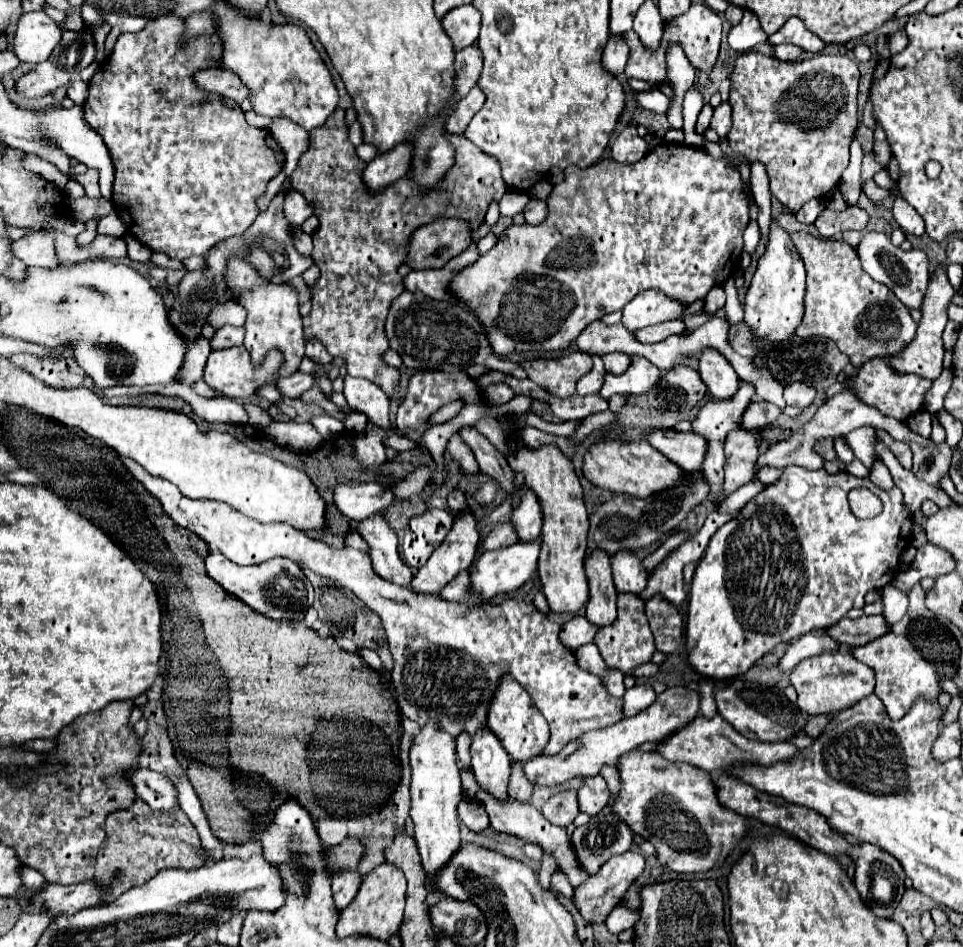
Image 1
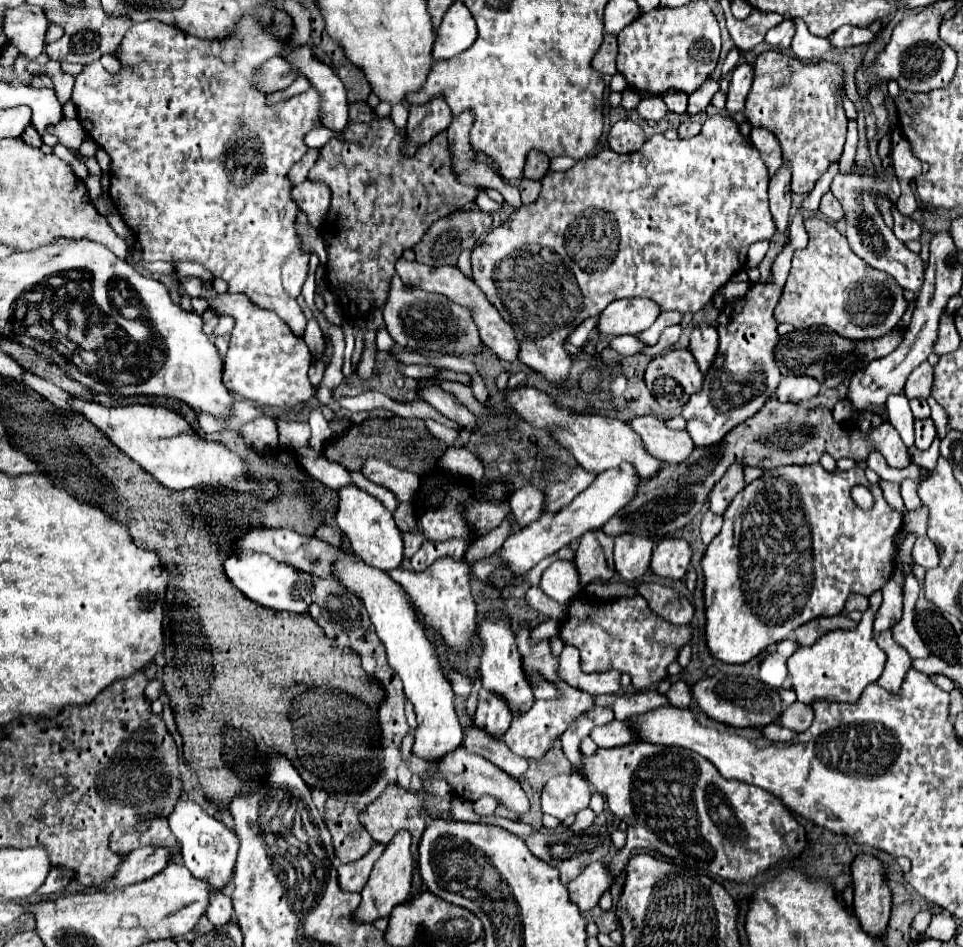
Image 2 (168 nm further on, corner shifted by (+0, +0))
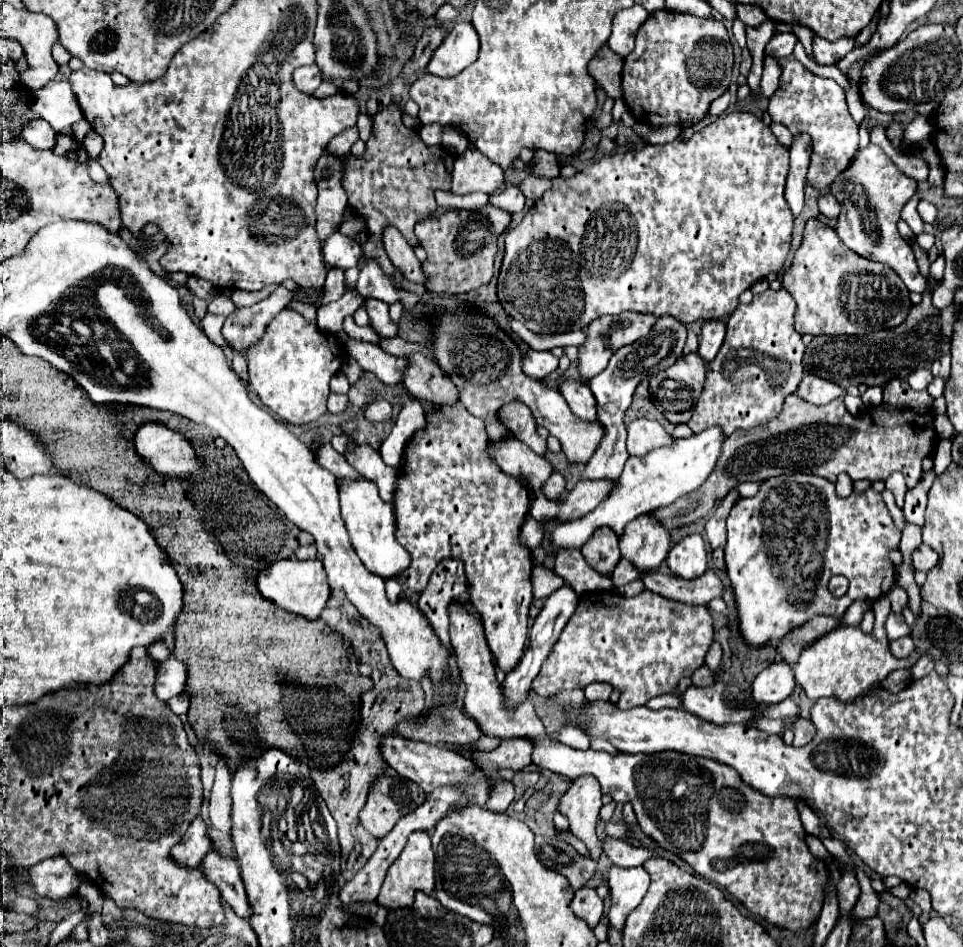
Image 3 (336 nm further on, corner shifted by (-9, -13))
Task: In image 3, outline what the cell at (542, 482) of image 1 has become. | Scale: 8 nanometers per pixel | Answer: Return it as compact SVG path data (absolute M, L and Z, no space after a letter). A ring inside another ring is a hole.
M540 565L532 571L532 585L534 585L534 597L536 599L546 599L550 597L556 589L560 589L562 585L566 585L566 581L562 577L556 577L552 573L552 569Z

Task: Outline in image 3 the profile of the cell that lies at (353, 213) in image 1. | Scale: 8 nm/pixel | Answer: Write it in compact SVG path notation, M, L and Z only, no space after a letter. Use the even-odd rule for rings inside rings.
M390 105L374 115L372 135L366 141L366 151L360 157L346 155L342 187L348 193L348 207L356 217L364 219L364 231L368 233L362 245L362 259L376 261L382 271L392 277L394 267L384 251L382 235L386 227L396 227L404 239L418 247L414 225L428 219L436 211L434 193L438 189L450 191L450 169L454 155L444 147L426 147L418 131L406 129L402 123L402 109Z

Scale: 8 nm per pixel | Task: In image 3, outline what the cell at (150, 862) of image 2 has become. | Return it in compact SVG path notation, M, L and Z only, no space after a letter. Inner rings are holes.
M198 815L192 825L188 827L186 835L182 837L180 843L176 843L170 851L170 859L174 863L178 863L180 867L196 867L196 863L200 863L200 855L204 855L204 851L208 851L210 847L210 837L206 833L206 823L202 821L202 817Z

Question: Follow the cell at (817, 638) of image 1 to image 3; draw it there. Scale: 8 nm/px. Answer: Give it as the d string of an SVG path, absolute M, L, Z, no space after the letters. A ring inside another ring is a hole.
M780 659L758 673L752 683L752 697L760 703L780 703L792 695L794 687L794 671L784 659Z

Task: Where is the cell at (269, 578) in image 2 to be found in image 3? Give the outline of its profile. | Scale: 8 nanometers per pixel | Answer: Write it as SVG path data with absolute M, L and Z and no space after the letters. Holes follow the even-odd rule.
M280 559L280 561L272 563L270 567L266 567L258 573L256 587L258 587L260 595L264 599L272 601L276 607L280 607L288 613L294 613L294 615L308 617L308 619L318 619L320 617L320 611L324 609L324 605L328 601L328 595L330 595L326 571L324 571L324 567L318 559L312 559L312 561Z

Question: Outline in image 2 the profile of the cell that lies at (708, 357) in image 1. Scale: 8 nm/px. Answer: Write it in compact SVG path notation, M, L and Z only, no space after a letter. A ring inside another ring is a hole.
M697 324L693 328L689 350L693 352L701 372L707 372L711 368L713 358L717 354L717 344L719 344L719 338L717 338L717 332L715 332L715 326L711 326L711 324Z

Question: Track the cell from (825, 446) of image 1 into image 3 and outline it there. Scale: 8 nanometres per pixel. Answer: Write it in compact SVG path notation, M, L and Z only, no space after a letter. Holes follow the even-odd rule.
M790 395L784 401L784 407L778 417L774 417L766 425L760 425L752 431L734 431L724 441L722 453L716 461L716 467L708 475L704 485L700 485L690 495L678 497L672 505L654 509L650 515L666 531L672 531L676 527L696 523L702 517L710 517L712 511L716 509L718 501L722 501L728 495L728 491L734 489L738 483L742 483L742 481L762 483L764 479L770 479L770 477L782 475L782 473L810 473L810 475L824 477L828 481L836 481L838 473L848 473L854 481L858 481L858 479L874 481L874 479L886 479L892 471L900 471L906 477L906 485L914 487L922 477L922 459L934 451L936 431L934 431L932 423L934 423L934 413L932 415L916 415L916 411L898 411L898 413L890 415L890 413L882 411L882 415L880 415L878 409L868 409L868 411L864 411L864 415L852 417L846 411L842 399L836 399L828 405L816 407L796 395Z

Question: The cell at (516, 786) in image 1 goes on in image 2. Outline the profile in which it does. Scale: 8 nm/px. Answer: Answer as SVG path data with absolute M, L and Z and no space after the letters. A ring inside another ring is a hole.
M469 724L463 732L463 746L465 750L483 756L485 760L493 762L513 778L521 778L527 772L527 760L513 754L501 738L487 734L487 730Z

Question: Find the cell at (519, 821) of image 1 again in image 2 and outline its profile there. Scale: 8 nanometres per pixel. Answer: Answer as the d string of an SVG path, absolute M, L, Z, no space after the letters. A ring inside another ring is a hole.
M459 746L459 750L453 750L451 754L445 754L439 762L427 762L411 752L405 764L411 770L411 774L417 774L421 778L425 778L429 774L429 770L435 770L435 774L439 778L443 778L451 786L453 794L459 798L475 802L477 798L489 794L489 796L495 796L499 800L499 804L507 806L509 810L513 810L517 814L527 814L527 810L529 810L529 800L527 800L527 794L523 792L519 780L511 778L507 772L499 770L495 764L487 762L485 758L479 758L479 754L471 754L471 752L463 750L463 746Z

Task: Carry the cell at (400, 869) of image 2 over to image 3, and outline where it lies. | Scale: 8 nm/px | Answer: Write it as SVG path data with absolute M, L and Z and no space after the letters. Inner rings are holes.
M416 831L408 837L404 851L400 853L400 857L388 869L388 875L384 879L384 885L380 889L376 903L386 907L386 909L412 907L416 891L422 891L426 895L434 891L434 853L432 853L430 837L428 837L426 831Z

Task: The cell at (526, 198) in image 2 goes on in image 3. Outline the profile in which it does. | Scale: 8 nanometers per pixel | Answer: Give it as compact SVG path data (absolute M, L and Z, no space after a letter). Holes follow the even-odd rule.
M528 175L522 185L520 185L520 191L524 193L526 199L532 199L532 201L538 201L550 187L550 181L548 179L540 179L540 177L534 177L534 175Z

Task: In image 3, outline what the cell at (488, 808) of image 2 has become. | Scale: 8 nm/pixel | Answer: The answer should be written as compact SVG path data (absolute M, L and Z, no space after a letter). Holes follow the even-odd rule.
M500 781L492 789L492 795L490 795L490 799L488 799L488 803L484 807L488 811L494 811L494 813L506 813L508 805L512 803L512 799L514 799L514 787L512 787L512 783Z

